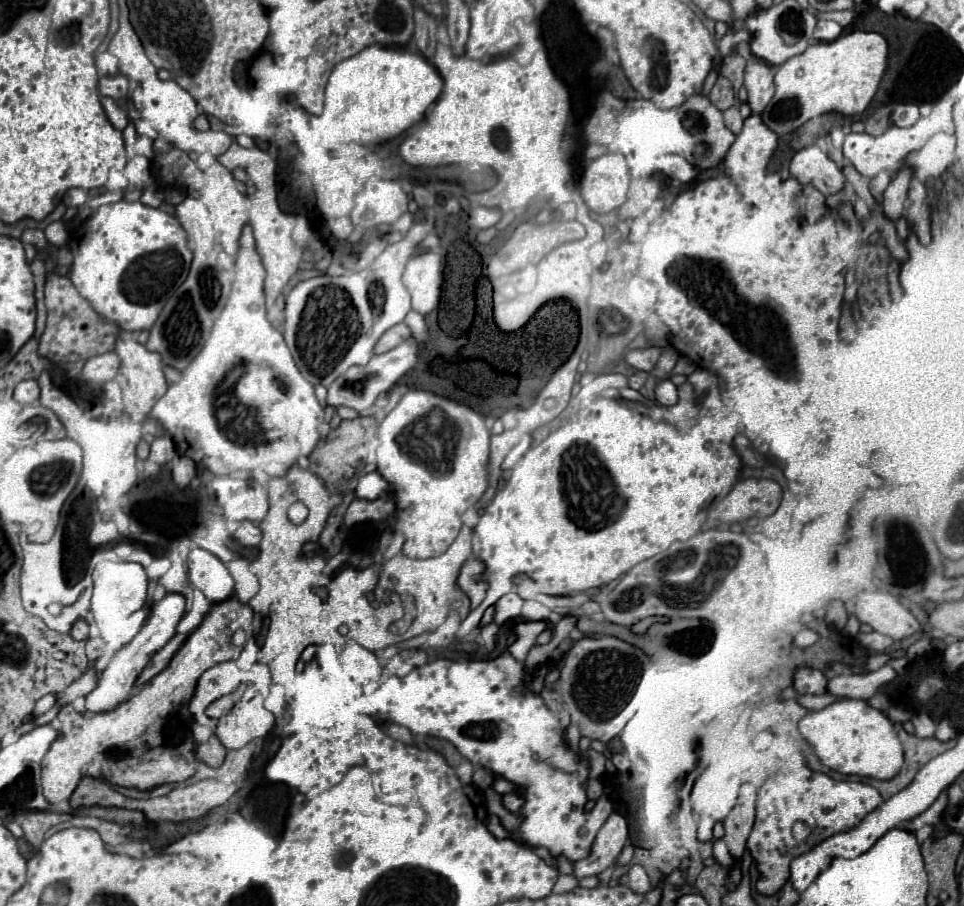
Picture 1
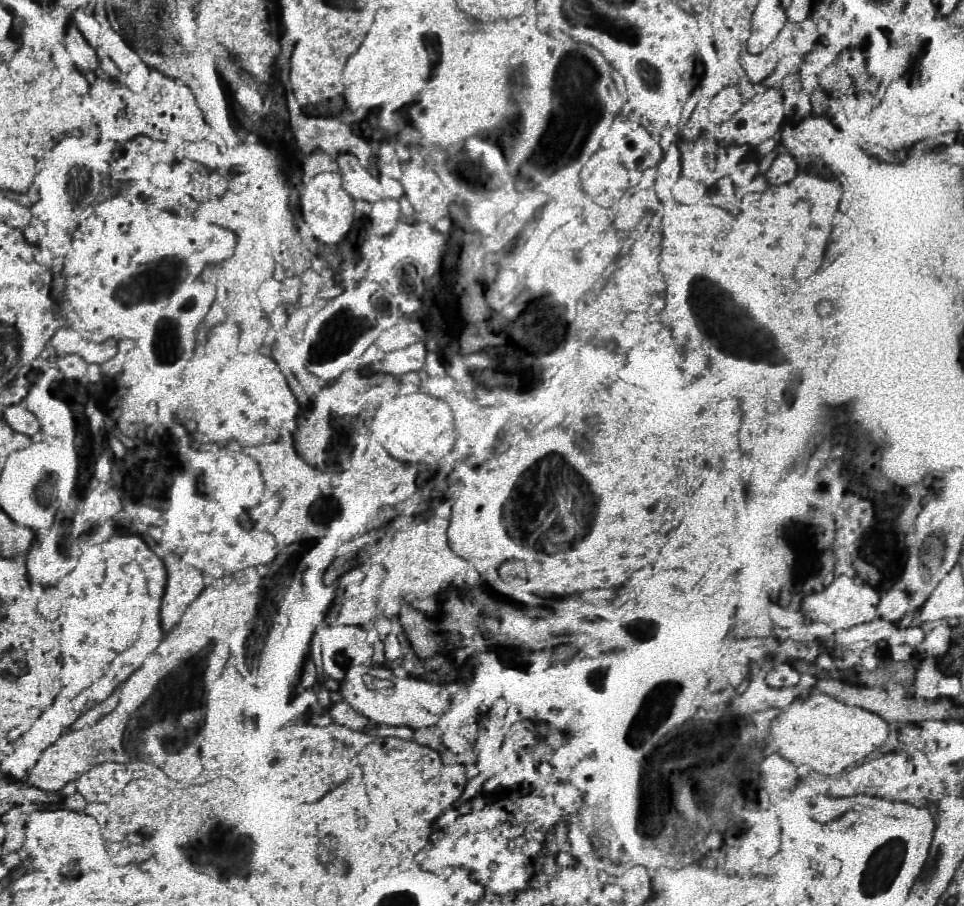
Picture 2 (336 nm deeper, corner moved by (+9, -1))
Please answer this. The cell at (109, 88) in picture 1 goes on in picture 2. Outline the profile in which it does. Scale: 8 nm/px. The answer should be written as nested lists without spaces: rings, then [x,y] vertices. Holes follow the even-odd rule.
[[[68,31],[68,35],[66,35],[66,51],[74,61],[74,67],[82,75],[90,75],[90,73],[98,71],[96,51],[88,45],[88,41],[78,31]]]

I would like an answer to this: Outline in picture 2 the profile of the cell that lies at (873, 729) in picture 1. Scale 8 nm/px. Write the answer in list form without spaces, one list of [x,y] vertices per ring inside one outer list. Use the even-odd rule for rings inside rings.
[[[818,687],[812,689],[806,701],[794,701],[794,705],[770,723],[770,747],[788,761],[822,775],[838,775],[850,765],[864,761],[874,749],[886,743],[886,737],[888,723],[882,717],[858,707],[848,707]]]

